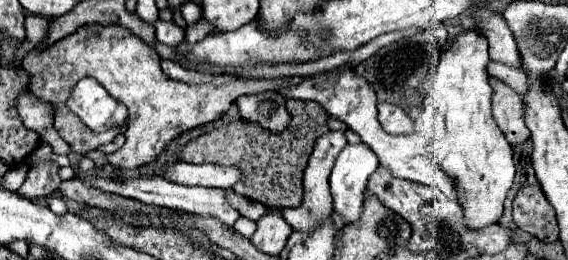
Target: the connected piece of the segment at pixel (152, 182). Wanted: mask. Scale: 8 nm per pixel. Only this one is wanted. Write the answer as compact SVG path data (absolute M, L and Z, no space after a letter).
M139 176L139 178L129 178L129 180L111 180L111 178L81 178L81 182L85 182L87 186L99 188L101 192L109 192L109 194L119 194L125 198L135 198L141 200L145 204L155 204L155 206L165 206L165 208L175 208L175 210L183 210L183 212L195 212L195 214L209 214L209 216L217 216L221 218L227 226L233 226L235 220L239 218L239 212L225 200L225 190L221 188L201 188L201 186L181 186L181 184L173 184L167 182L159 176Z

